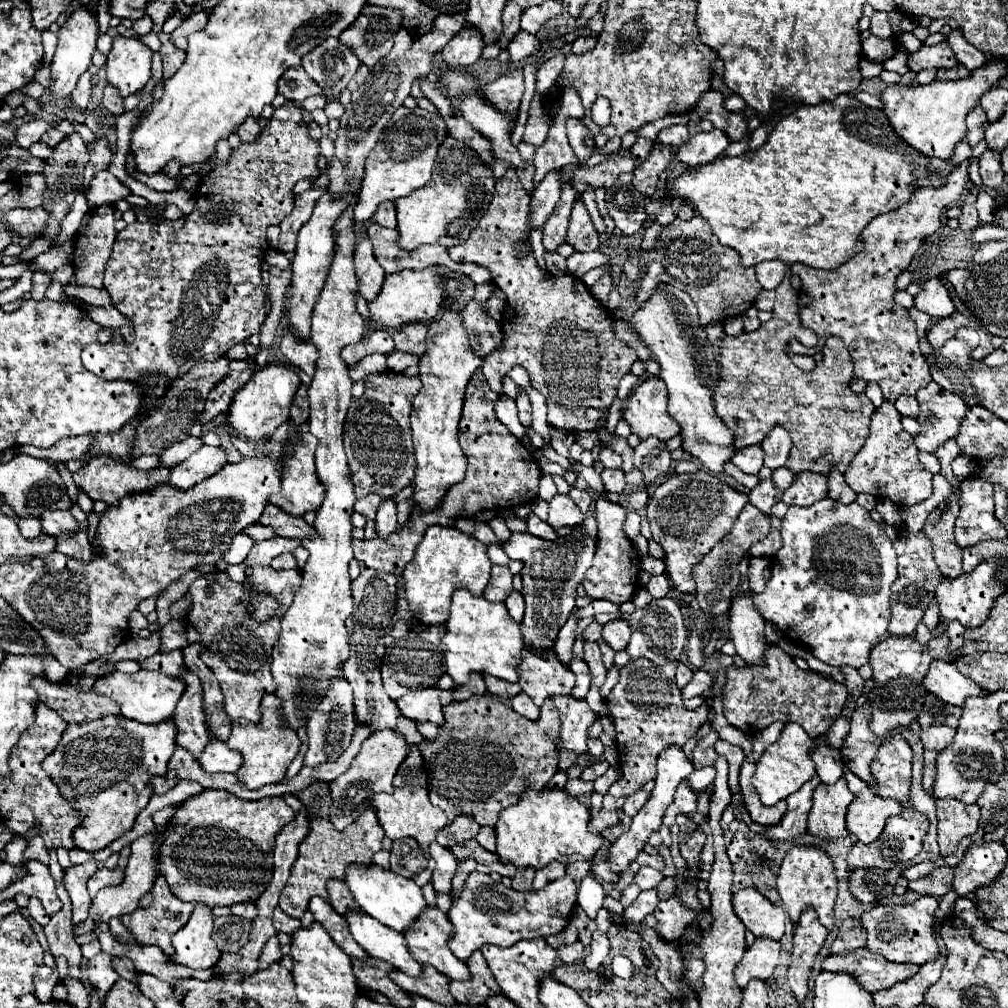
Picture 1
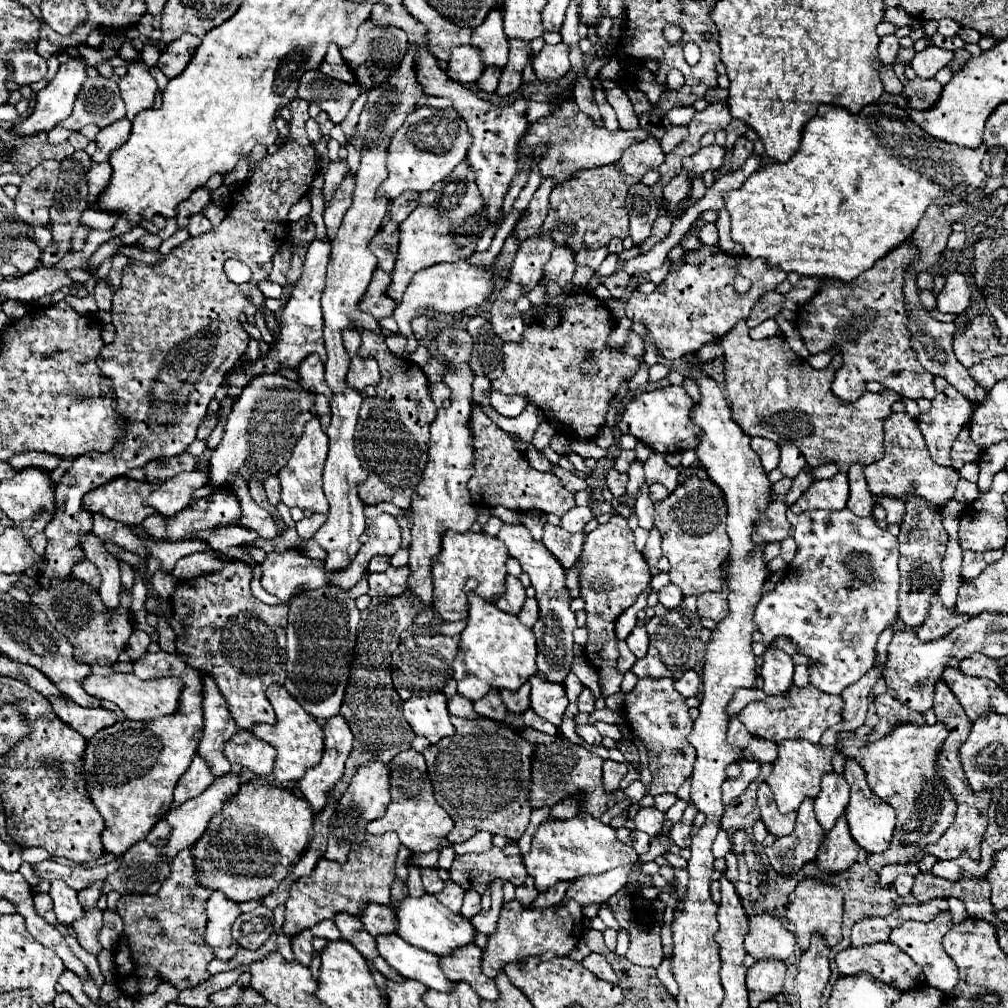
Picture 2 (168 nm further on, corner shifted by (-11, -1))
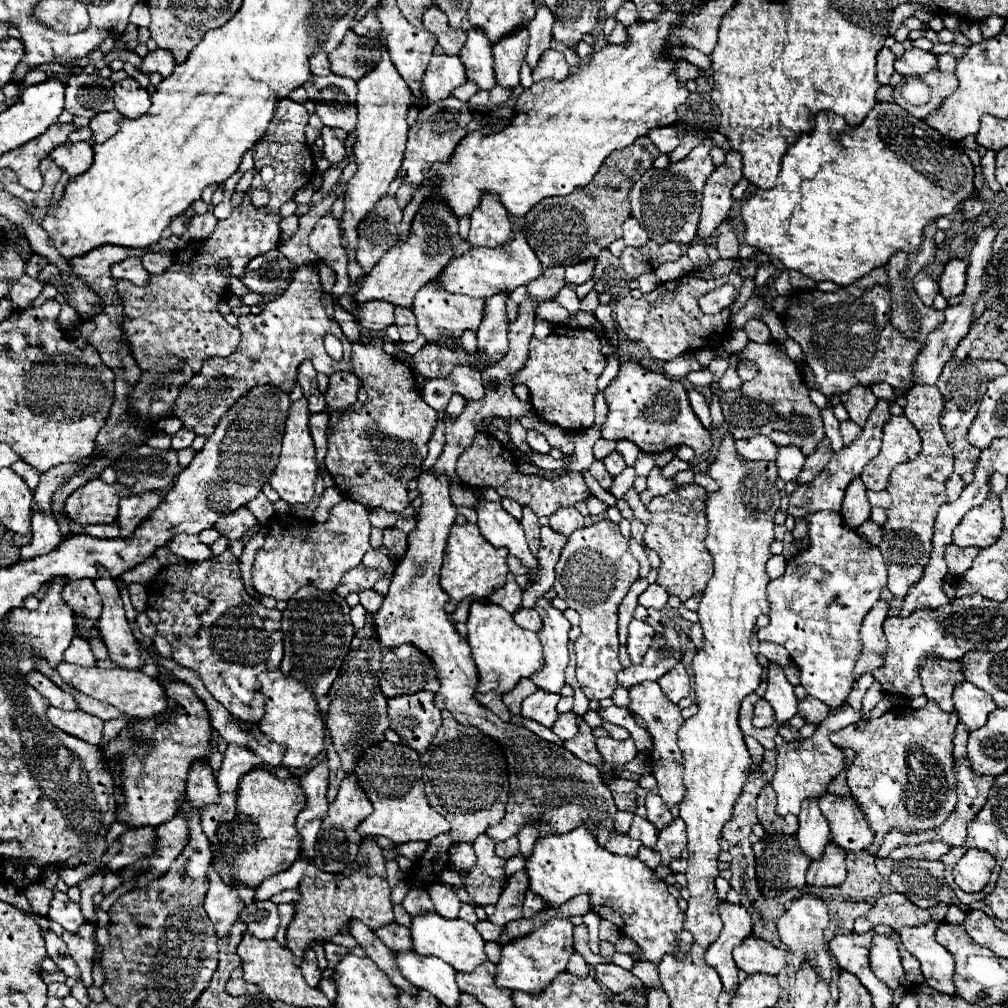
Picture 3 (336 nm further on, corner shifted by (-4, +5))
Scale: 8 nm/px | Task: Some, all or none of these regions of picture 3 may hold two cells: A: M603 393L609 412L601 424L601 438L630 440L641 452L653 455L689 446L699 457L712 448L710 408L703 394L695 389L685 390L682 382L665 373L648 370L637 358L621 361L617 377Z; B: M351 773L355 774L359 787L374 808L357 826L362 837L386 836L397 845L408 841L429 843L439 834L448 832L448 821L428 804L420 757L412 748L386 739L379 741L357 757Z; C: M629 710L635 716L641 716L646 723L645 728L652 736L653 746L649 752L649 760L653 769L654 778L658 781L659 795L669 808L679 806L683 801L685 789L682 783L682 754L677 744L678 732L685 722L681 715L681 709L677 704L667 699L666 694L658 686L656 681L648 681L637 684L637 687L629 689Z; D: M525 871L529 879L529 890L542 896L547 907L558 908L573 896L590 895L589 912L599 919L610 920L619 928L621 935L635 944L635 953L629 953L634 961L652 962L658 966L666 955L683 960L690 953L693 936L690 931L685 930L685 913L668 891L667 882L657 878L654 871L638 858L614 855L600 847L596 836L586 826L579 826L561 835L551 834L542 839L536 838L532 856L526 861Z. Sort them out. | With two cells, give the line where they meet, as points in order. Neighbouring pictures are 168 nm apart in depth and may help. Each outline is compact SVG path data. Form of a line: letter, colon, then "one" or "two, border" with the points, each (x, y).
A: two, border (687, 390), (689, 403), (697, 419), (709, 429)
B: one
C: one
D: one

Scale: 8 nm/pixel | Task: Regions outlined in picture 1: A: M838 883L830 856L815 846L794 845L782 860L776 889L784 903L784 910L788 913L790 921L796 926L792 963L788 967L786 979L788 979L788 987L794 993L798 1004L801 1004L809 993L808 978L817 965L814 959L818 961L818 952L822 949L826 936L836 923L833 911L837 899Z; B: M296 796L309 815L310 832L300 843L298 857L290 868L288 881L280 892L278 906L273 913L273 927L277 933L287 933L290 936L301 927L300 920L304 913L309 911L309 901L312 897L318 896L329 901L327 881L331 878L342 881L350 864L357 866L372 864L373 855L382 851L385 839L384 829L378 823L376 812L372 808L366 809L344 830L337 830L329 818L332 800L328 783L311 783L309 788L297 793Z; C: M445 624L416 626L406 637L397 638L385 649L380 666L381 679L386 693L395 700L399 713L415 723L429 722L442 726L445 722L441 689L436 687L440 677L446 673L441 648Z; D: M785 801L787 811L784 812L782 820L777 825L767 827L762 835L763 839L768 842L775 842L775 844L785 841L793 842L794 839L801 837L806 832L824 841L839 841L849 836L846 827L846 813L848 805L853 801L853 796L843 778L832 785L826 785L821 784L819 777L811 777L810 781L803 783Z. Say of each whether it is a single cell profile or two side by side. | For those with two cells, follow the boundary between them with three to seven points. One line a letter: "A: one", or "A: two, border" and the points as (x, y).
A: two, border (796, 926), (799, 916), (807, 908), (811, 908), (819, 922), (828, 931)
B: two, border (278, 906), (287, 914), (299, 920)
C: two, border (435, 686), (410, 689), (395, 700)
D: two, border (821, 784), (812, 794), (812, 806), (806, 822), (807, 831)

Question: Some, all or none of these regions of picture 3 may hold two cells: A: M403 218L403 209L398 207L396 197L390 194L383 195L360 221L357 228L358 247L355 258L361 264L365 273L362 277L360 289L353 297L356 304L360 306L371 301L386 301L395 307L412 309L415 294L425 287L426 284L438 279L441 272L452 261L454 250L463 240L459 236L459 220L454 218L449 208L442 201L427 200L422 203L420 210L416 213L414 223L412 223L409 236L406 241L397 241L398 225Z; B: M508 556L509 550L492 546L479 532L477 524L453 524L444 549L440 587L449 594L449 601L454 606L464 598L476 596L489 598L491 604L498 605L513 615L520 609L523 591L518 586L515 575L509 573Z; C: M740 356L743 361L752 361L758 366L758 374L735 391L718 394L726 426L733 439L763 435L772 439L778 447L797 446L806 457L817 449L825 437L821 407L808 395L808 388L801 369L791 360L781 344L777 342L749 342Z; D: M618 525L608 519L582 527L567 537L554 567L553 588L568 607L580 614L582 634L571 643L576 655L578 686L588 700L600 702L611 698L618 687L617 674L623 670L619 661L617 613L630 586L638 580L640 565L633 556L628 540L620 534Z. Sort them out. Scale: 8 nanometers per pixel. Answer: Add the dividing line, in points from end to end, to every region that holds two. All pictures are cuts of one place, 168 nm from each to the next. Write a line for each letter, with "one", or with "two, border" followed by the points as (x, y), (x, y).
A: two, border (397, 241), (381, 258), (365, 274)
B: two, border (508, 572), (506, 581), (489, 597)
C: one
D: one

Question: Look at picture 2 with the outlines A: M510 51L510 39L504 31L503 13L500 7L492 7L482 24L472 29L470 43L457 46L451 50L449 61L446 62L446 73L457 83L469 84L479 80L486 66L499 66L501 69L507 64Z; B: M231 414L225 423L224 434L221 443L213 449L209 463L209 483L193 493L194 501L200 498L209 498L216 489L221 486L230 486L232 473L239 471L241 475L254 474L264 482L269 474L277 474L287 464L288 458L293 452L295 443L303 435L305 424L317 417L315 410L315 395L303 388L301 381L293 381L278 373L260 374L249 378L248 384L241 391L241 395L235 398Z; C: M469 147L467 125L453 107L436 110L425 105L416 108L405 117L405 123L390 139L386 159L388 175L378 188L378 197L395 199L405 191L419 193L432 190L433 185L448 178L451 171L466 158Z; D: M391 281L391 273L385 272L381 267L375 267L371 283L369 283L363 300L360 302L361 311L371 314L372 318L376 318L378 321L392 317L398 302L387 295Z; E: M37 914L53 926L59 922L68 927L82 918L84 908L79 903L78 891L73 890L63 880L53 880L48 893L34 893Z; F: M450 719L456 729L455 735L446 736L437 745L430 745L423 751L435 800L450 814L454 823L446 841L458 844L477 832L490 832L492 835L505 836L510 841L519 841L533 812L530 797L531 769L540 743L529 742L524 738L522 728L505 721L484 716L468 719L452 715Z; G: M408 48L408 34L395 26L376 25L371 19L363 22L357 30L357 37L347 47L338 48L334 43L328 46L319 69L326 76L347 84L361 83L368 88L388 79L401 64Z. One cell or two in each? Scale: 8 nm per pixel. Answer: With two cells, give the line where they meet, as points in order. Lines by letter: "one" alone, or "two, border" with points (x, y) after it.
A: two, border (469, 43), (480, 51), (480, 59), (484, 66)
B: one
C: one
D: one
E: two, border (48, 893), (52, 901), (53, 913), (58, 921)
F: one
G: two, border (340, 49), (340, 54), (355, 72), (358, 82)

